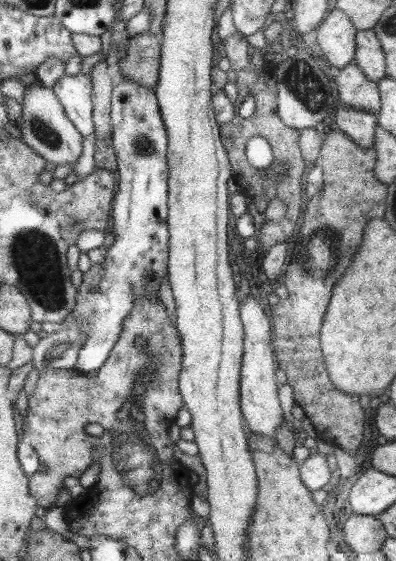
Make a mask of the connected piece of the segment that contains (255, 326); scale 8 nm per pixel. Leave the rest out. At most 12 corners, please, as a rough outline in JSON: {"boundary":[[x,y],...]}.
{"boundary":[[248,294],[243,412],[249,432],[274,438],[282,422],[272,327]]}

